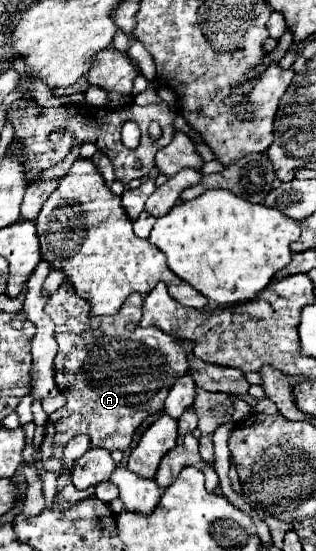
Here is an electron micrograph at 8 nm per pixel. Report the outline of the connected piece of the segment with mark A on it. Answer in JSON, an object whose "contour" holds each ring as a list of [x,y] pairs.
{"contour":[[[66,280],[48,300],[46,312],[56,324],[58,354],[54,372],[58,390],[66,398],[66,406],[48,416],[44,442],[40,446],[44,470],[62,470],[60,456],[64,444],[76,436],[90,436],[92,448],[126,450],[136,428],[156,412],[164,410],[164,398],[174,380],[188,372],[186,354],[194,344],[178,340],[156,326],[140,326],[140,308],[144,296],[134,292],[122,308],[110,316],[90,316],[90,304],[78,298],[72,284]]]}

